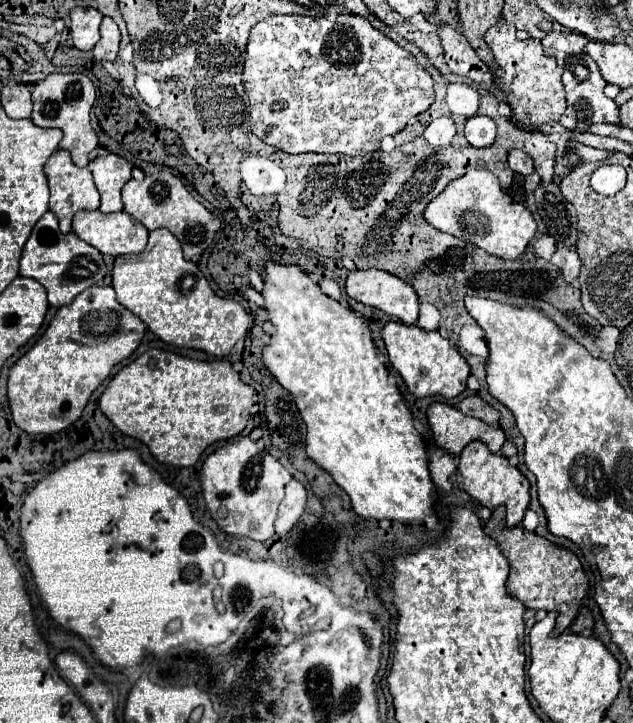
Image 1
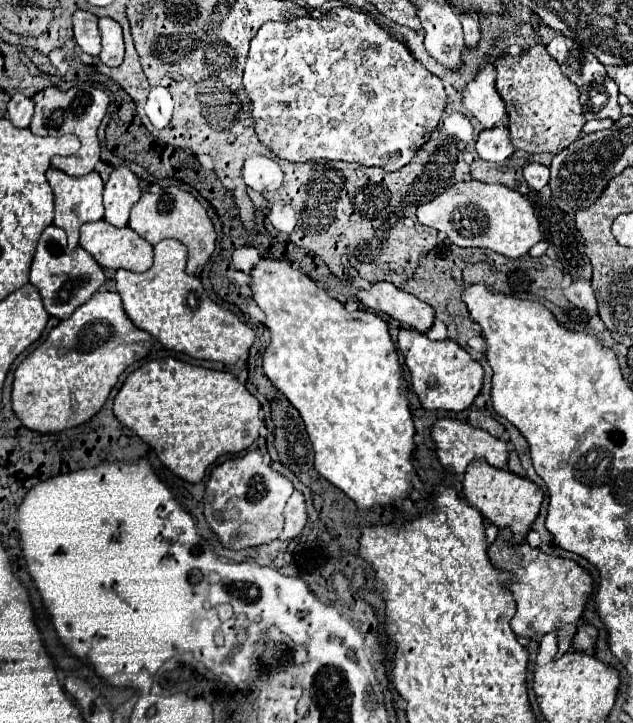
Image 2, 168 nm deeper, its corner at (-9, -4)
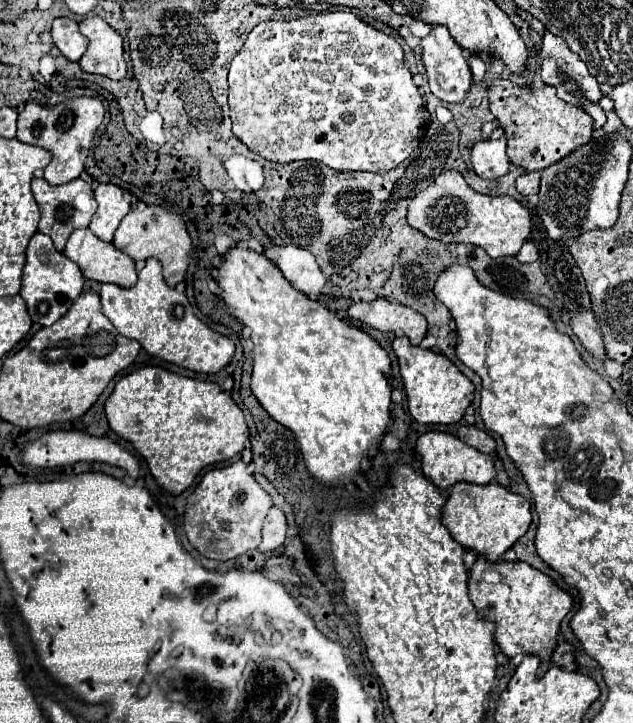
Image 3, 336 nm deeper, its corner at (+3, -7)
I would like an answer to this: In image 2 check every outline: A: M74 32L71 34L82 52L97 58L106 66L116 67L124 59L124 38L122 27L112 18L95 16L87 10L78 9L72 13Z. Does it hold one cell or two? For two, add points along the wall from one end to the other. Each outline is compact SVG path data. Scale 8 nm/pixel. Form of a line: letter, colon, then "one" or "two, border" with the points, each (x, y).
A: two, border (99, 19), (97, 26), (100, 34), (100, 50), (97, 58)

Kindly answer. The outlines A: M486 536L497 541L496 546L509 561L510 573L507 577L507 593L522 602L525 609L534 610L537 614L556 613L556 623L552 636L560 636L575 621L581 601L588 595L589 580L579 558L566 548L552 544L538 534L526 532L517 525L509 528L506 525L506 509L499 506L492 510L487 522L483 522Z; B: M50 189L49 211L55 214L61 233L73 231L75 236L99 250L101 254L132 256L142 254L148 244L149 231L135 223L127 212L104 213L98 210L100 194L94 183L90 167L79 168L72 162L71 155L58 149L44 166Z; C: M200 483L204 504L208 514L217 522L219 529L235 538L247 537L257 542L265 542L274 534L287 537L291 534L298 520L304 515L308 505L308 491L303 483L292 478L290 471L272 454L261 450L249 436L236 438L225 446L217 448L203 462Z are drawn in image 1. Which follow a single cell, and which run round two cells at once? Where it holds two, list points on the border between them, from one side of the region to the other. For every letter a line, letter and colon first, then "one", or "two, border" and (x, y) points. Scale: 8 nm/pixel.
A: one
B: two, border (97, 210), (81, 209), (78, 211), (71, 218), (72, 230)
C: two, border (292, 478), (284, 486), (283, 496), (277, 507), (273, 524), (276, 533)

